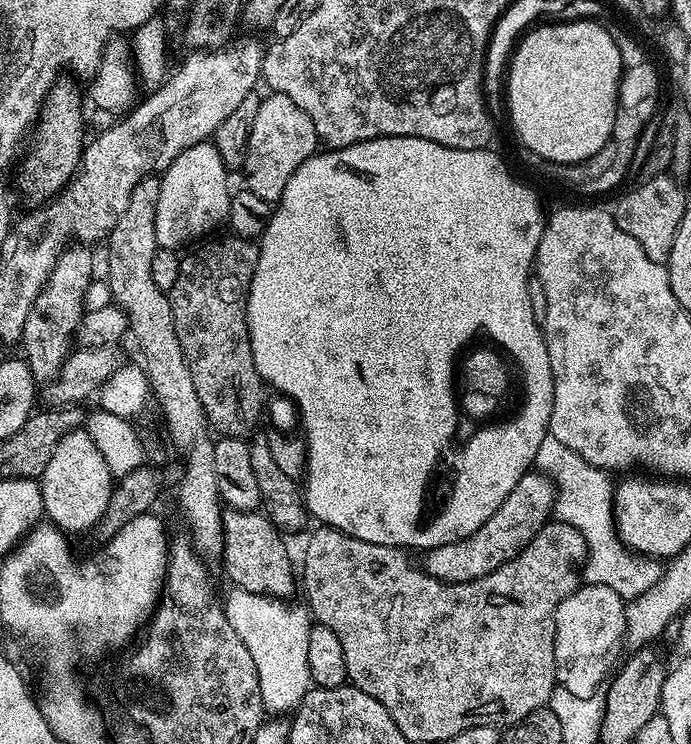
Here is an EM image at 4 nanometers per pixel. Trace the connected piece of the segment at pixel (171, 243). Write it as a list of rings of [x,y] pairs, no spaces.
[[[215,143],[195,144],[182,150],[182,154],[178,154],[178,158],[174,158],[174,162],[170,162],[168,169],[160,176],[158,206],[154,218],[157,245],[184,250],[193,242],[207,237],[211,228],[223,225],[228,218],[230,199],[228,176],[229,169],[225,168]]]

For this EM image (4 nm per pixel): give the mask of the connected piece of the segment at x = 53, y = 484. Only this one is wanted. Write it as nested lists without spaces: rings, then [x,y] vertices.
[[[86,430],[67,432],[53,446],[50,462],[46,462],[46,470],[38,477],[38,483],[44,503],[43,515],[65,534],[92,530],[102,520],[114,489],[114,477],[106,466],[106,458],[102,458],[102,450],[98,450],[94,438]]]

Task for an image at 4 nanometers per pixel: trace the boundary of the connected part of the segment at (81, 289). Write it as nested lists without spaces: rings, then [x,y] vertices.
[[[65,247],[64,253],[56,259],[56,265],[46,286],[38,294],[34,306],[30,306],[30,318],[26,318],[22,337],[22,356],[28,361],[37,385],[43,386],[53,380],[73,351],[74,341],[80,331],[80,322],[84,319],[86,290],[94,279],[92,252],[88,248],[91,247]]]

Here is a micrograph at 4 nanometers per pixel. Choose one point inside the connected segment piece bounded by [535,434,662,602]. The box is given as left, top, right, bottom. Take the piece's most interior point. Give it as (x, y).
(584, 494)

